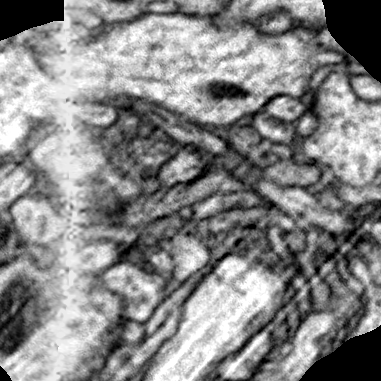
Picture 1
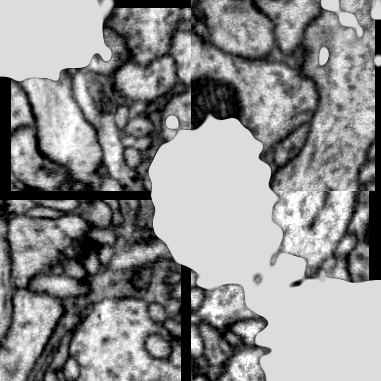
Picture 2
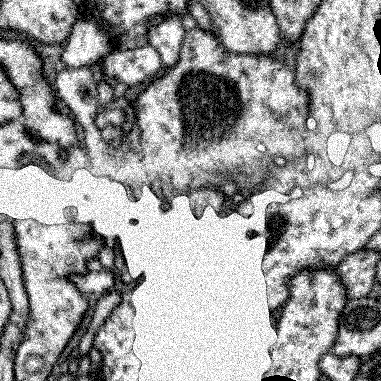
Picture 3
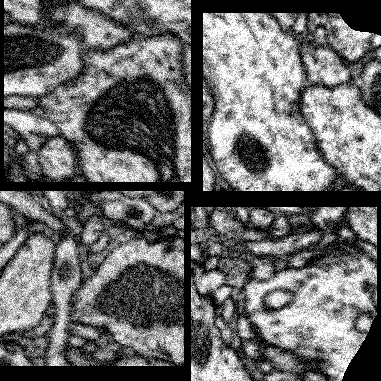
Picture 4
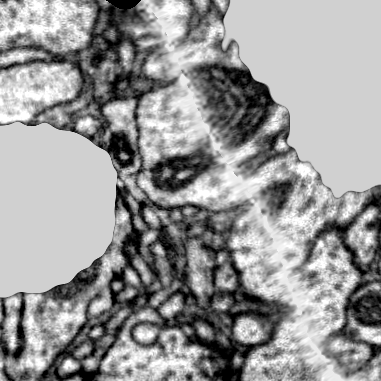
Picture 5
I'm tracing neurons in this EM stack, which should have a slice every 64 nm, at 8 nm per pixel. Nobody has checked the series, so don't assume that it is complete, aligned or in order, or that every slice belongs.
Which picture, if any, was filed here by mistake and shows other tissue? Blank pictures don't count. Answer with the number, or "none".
none

